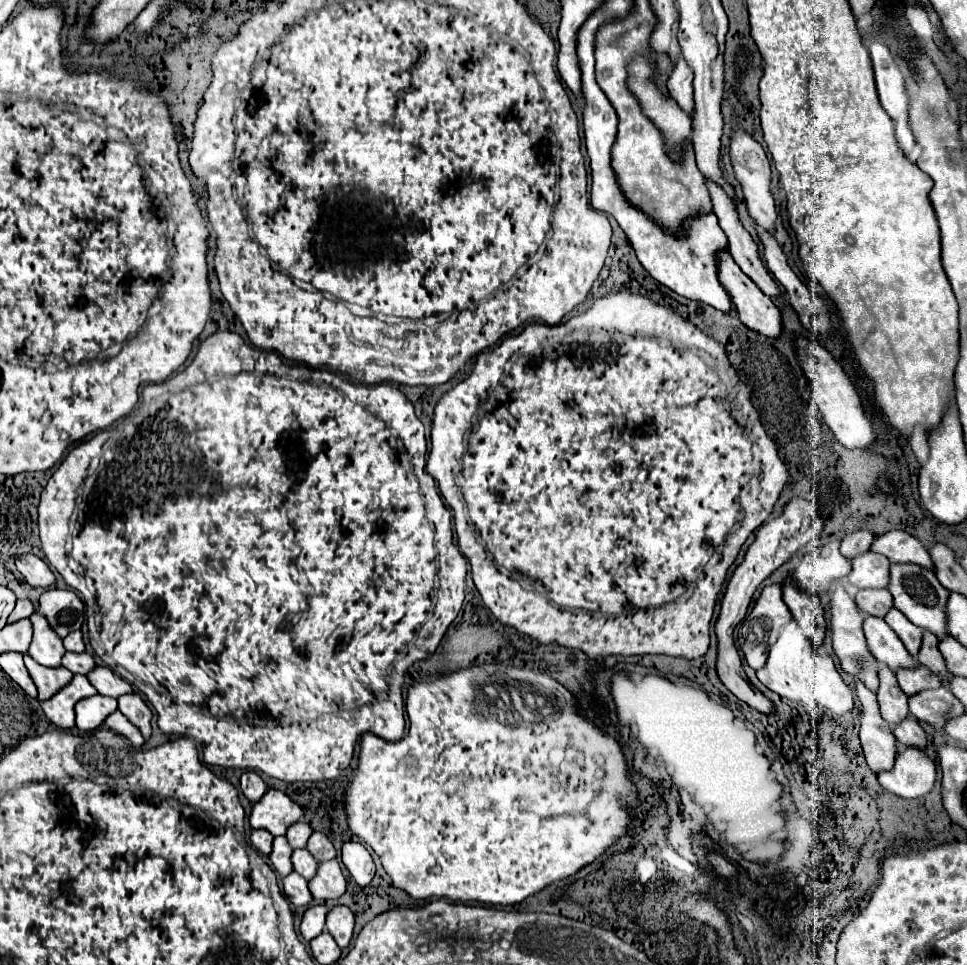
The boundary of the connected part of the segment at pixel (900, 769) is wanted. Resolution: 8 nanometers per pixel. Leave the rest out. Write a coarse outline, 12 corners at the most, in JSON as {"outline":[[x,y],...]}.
{"outline":[[908,746],[892,770],[878,772],[884,790],[920,798],[934,786],[936,766]]}

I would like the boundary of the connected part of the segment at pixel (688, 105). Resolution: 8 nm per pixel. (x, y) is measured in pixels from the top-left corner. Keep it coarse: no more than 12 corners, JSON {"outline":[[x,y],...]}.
{"outline":[[678,54],[668,80],[670,96],[692,118],[692,70]]}

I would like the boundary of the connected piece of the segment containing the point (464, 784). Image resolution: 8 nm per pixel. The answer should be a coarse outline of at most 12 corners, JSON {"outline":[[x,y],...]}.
{"outline":[[546,674],[418,682],[348,826],[412,898],[516,904],[626,834]]}

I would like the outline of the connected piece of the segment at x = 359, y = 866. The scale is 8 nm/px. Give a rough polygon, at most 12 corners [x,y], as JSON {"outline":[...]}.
{"outline":[[360,842],[342,844],[342,862],[358,886],[368,886],[376,866]]}

